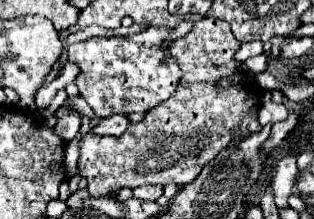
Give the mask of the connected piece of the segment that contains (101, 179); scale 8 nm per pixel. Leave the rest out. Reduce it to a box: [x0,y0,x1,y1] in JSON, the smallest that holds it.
[79,17,261,197]

